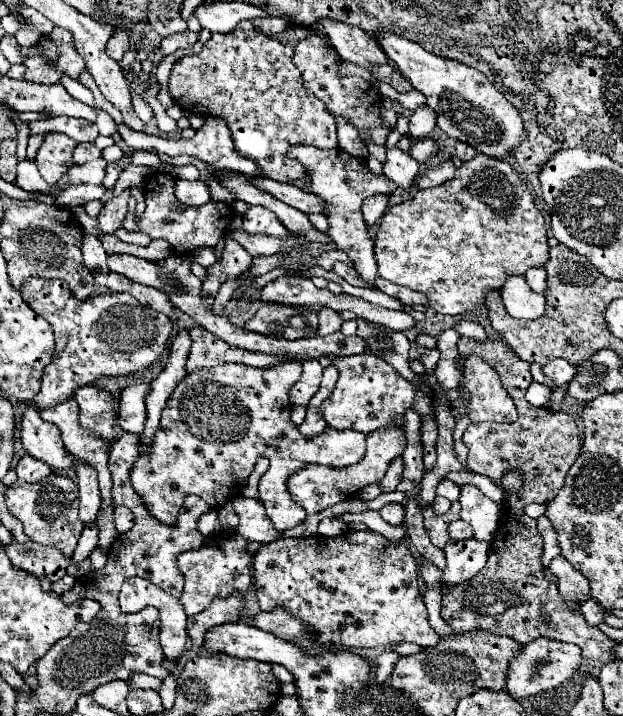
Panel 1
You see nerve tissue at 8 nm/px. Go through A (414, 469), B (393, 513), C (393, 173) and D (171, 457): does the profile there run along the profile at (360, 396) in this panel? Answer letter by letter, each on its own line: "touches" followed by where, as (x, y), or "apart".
A: touches (404, 416)
B: apart
C: apart
D: touches (347, 429)

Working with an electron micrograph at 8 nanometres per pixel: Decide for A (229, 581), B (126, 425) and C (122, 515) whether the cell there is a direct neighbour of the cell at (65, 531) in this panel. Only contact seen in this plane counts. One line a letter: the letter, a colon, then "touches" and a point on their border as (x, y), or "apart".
A: apart
B: apart
C: apart

